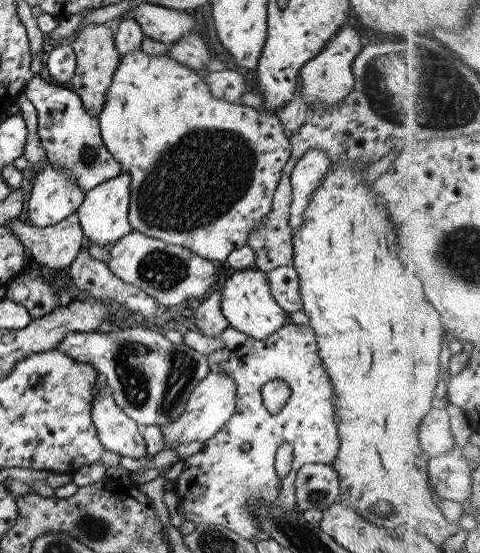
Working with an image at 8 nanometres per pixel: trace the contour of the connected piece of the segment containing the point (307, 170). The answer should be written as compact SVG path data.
M319 148L305 152L303 158L293 166L290 174L291 203L288 220L292 236L302 223L302 213L311 200L311 194L317 190L316 186L325 178L329 167L330 161Z

